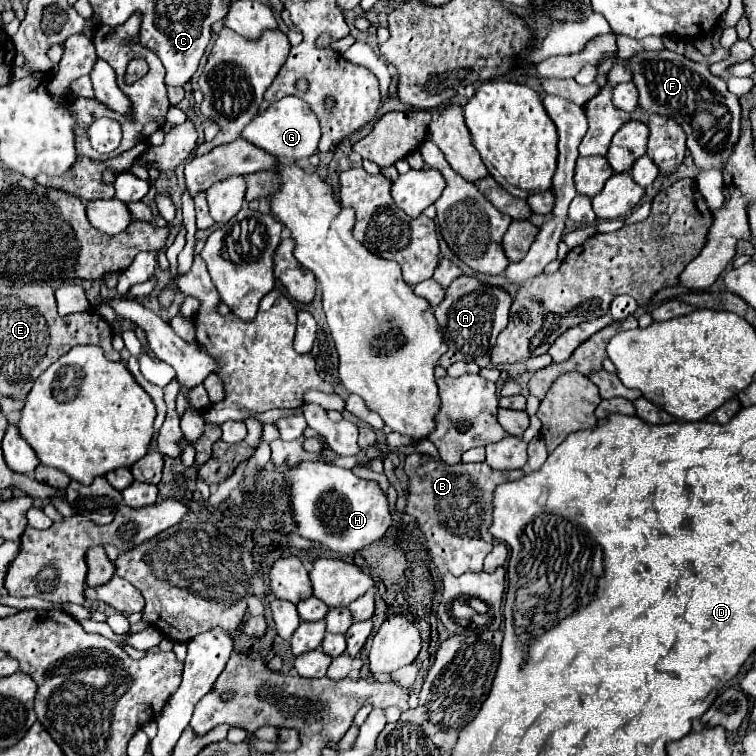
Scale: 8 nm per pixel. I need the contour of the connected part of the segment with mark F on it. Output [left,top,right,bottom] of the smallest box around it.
[622,49,742,171]

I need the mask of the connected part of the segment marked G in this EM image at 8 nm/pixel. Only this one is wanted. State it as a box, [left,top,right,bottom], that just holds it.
[242,95,320,161]

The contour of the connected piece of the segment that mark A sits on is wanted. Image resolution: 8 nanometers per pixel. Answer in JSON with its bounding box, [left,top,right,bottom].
[434,275,526,379]

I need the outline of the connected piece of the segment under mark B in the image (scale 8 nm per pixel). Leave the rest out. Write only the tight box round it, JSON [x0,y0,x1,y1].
[404,453,524,575]

